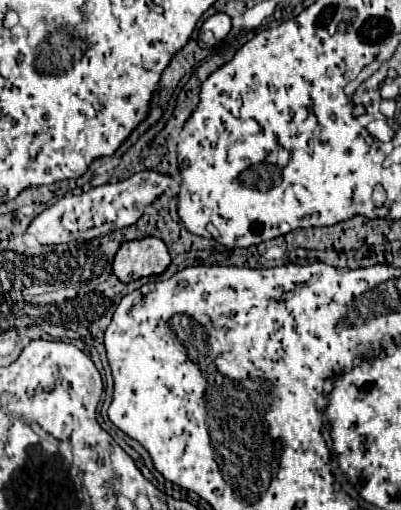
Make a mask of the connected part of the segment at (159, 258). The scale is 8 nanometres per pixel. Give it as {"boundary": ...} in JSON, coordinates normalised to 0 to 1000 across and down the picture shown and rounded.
{"boundary":[[[362,463],[347,471],[307,475],[282,510],[282,537],[302,553],[332,553],[357,541],[401,537],[426,506],[406,471]]]}

